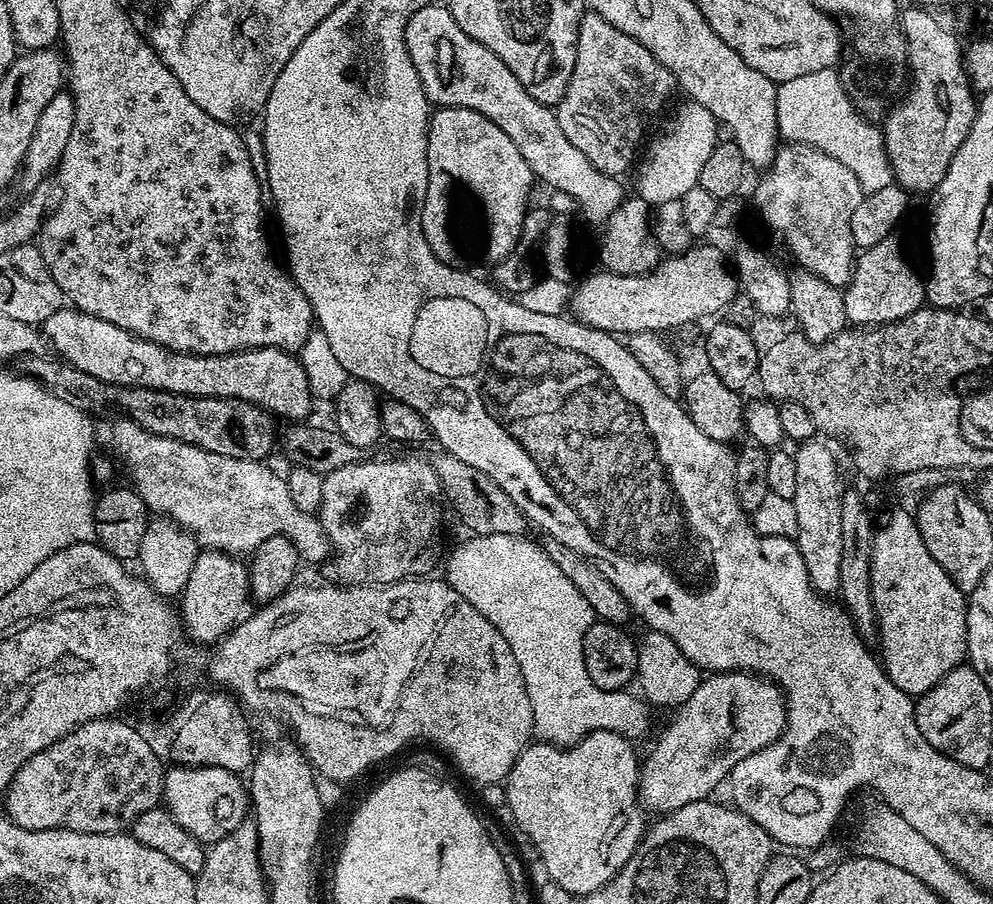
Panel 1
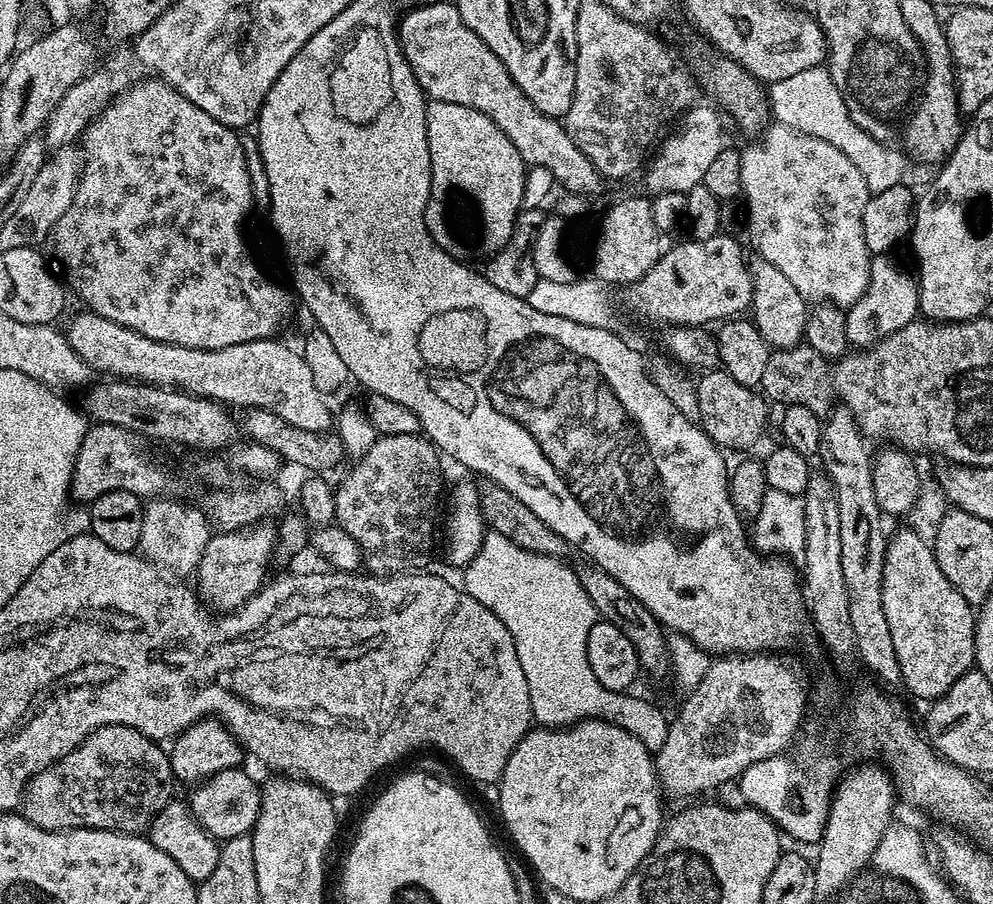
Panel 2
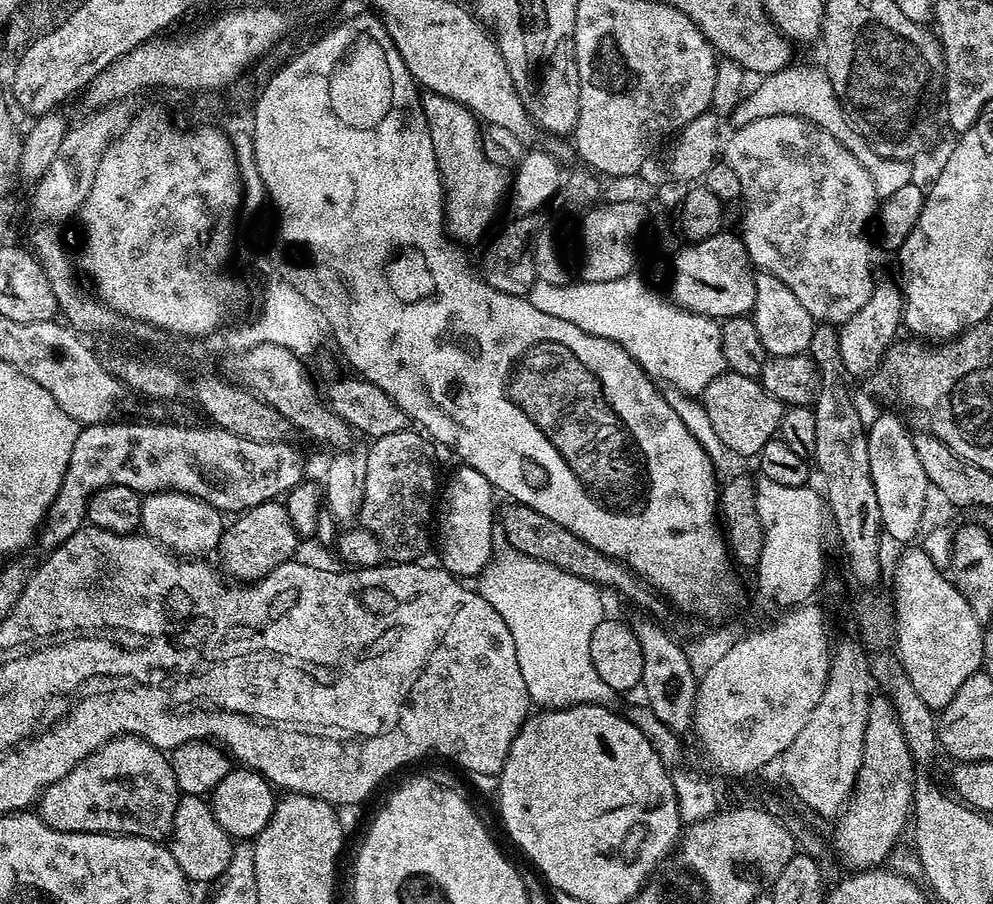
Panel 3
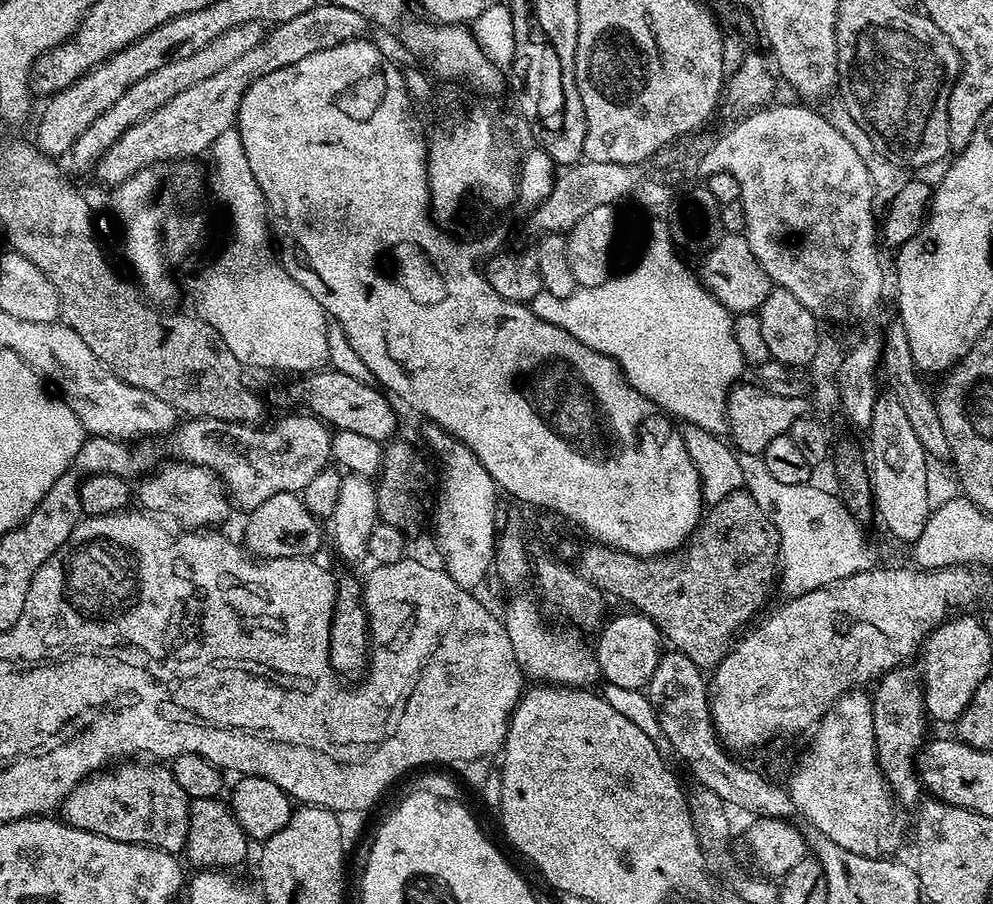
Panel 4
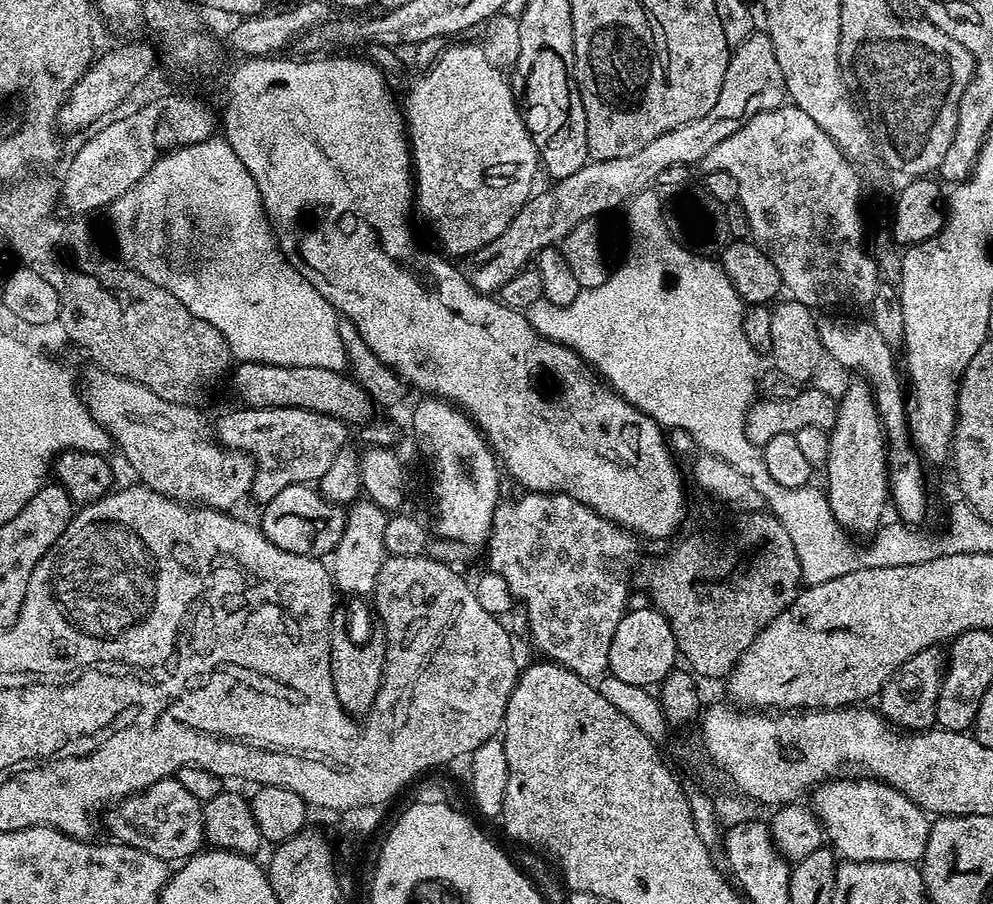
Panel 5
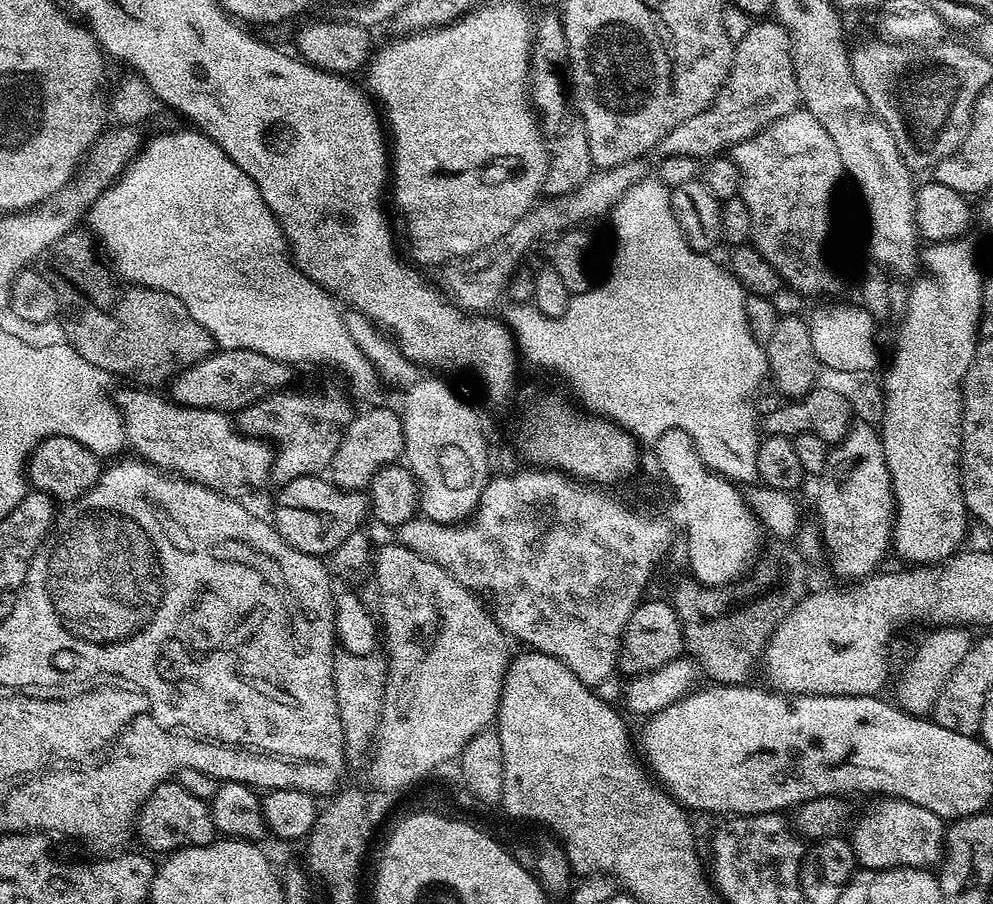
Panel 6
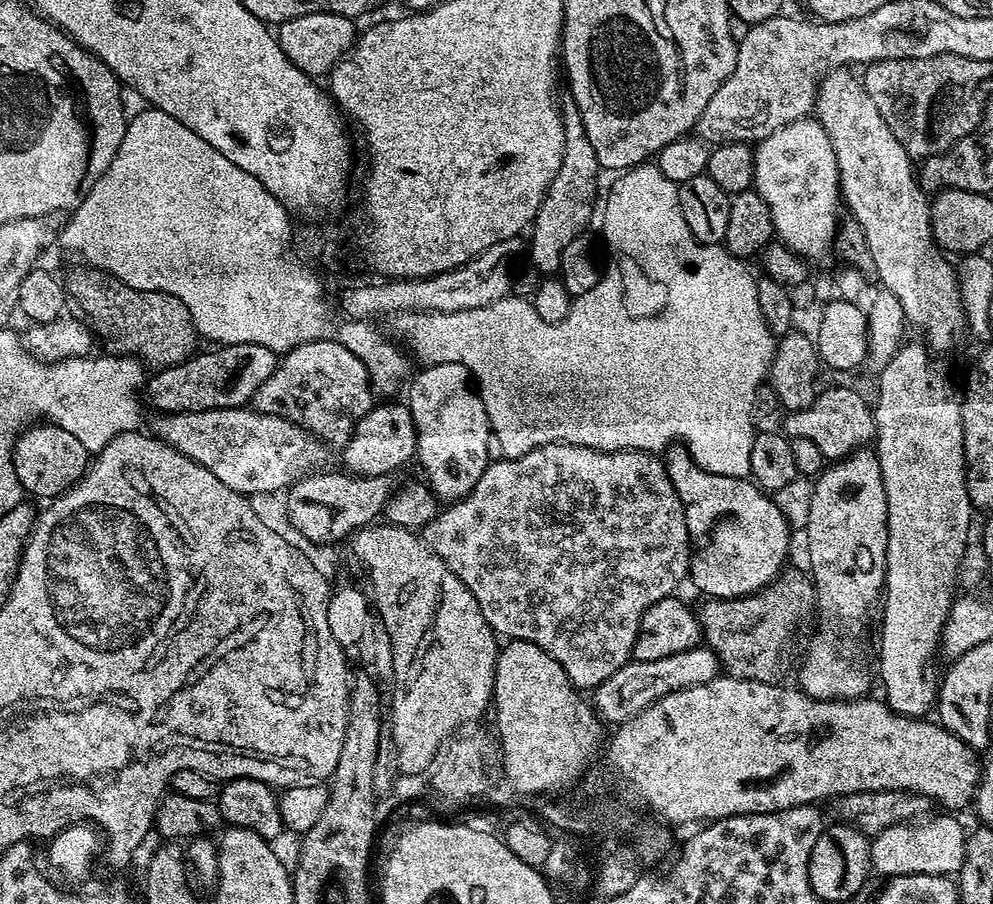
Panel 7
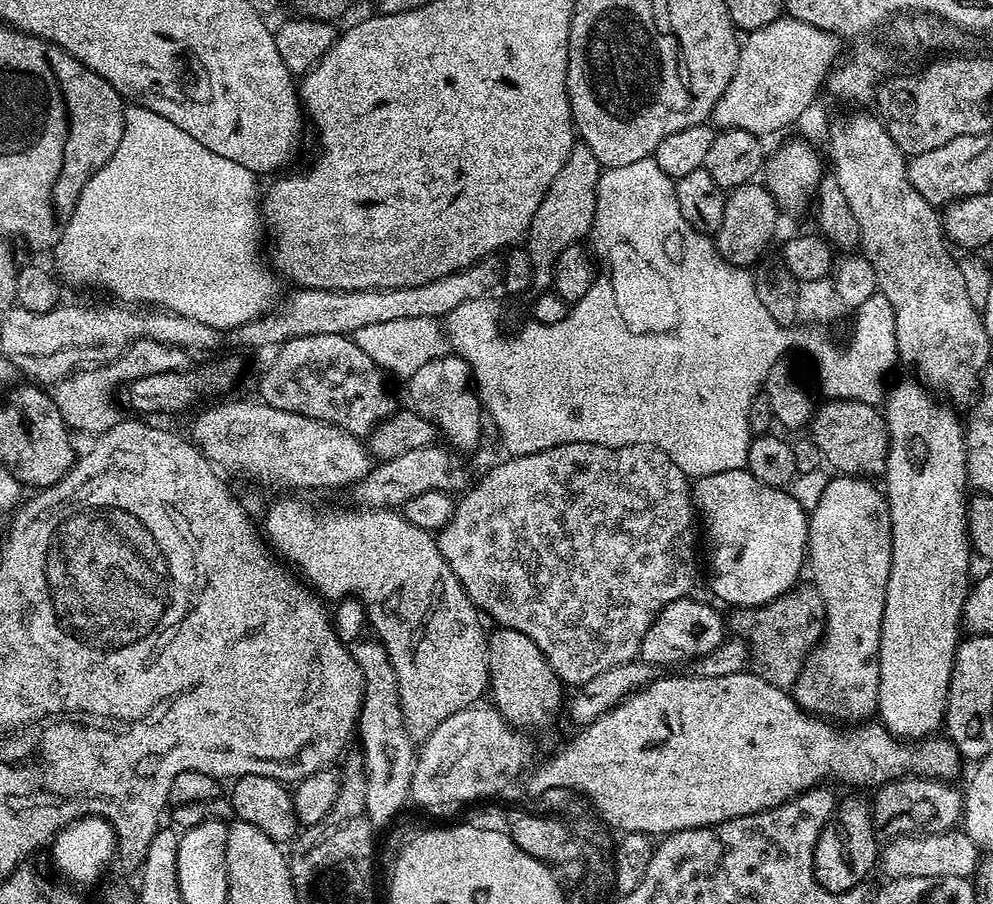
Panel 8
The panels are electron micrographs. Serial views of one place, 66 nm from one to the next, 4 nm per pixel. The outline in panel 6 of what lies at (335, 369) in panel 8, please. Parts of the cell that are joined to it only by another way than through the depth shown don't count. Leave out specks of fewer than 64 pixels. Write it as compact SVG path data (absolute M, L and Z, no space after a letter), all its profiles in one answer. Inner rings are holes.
M292 391L271 392L234 416L234 423L240 431L274 445L270 480L276 486L288 484L299 476L314 476L331 469L334 454L354 415L353 401L340 392Z

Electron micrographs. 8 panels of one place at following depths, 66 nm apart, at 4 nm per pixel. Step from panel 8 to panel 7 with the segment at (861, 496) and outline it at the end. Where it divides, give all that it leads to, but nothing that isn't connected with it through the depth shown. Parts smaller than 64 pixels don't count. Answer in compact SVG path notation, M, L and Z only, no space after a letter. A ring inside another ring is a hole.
M867 447L859 448L857 452L851 452L842 460L829 463L819 476L815 477L812 484L812 497L810 498L810 514L808 515L808 564L812 583L816 586L816 598L818 601L818 616L820 612L820 633L808 644L808 653L804 656L804 665L800 668L800 681L798 687L810 698L815 700L858 700L869 695L868 672L862 665L856 664L860 660L860 640L857 637L864 630L864 623L868 620L868 611L872 603L881 599L884 591L884 571L886 570L886 542L888 541L888 507L886 506L886 490L882 482L882 470L875 451Z

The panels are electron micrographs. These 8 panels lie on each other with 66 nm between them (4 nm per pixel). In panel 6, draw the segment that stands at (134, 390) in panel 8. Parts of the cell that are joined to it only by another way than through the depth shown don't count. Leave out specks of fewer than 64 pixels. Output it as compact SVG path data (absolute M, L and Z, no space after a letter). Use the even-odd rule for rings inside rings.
M223 349L214 352L194 366L179 372L170 381L170 398L187 408L208 408L234 414L271 392L287 389L294 376L293 367L257 351Z

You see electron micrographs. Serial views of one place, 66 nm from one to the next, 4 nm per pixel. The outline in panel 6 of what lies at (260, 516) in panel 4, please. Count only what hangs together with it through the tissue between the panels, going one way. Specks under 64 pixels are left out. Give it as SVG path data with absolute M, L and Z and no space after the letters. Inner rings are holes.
M320 474L294 478L277 492L280 493L276 496L276 532L302 554L331 557L350 534L361 531L360 523L370 516L370 500L364 492L342 490Z

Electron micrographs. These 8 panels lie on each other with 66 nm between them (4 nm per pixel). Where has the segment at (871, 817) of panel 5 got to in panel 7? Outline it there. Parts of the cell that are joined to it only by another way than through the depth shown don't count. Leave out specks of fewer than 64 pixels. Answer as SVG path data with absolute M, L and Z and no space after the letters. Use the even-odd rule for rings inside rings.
M940 814L944 816L936 816L929 824L916 824L920 822L905 822L902 824L895 824L890 826L886 831L877 833L876 836L871 837L871 871L880 875L880 878L887 878L890 876L909 876L910 874L930 874L931 876L947 876L951 877L953 874L959 873L962 862L964 861L964 841L966 839L966 828L963 828L958 821L955 820L955 815Z

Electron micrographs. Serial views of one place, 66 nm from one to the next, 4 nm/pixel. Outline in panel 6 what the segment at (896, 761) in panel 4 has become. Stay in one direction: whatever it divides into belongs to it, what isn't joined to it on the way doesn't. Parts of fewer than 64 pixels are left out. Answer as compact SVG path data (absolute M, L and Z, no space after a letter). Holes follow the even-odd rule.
M936 626L929 632L932 633L917 646L916 653L896 680L894 703L911 716L927 717L935 709L946 682L954 679L962 658L966 658L974 643L974 636L971 636L968 633L971 631L964 626Z

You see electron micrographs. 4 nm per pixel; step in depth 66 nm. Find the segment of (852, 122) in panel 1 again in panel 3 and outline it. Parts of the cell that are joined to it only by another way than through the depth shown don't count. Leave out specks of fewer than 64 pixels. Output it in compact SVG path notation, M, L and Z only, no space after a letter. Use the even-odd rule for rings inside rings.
M792 64L781 71L772 72L763 77L758 83L760 84L750 96L748 94L741 98L734 112L727 119L726 123L731 131L742 129L743 126L748 126L751 121L756 121L758 118L800 116L826 130L858 158L858 162L865 166L867 173L875 182L877 199L889 197L890 194L894 194L895 191L913 181L913 165L909 161L883 158L870 146L869 140L849 123L845 110L834 93L834 86L830 83L828 73L821 67L808 68Z

